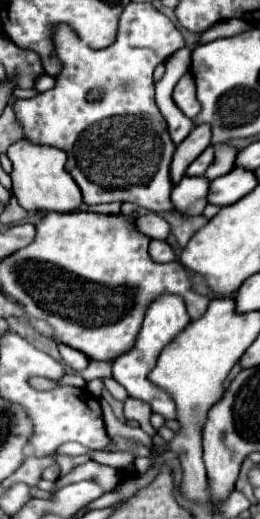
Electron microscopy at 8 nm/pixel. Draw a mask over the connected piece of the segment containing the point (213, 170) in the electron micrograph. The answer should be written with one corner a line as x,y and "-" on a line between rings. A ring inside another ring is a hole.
215,145
215,163
205,171
205,177
209,181
221,177
221,175
227,175
229,171
233,171
235,167
235,159
237,159
237,153
239,149
231,147
231,145

